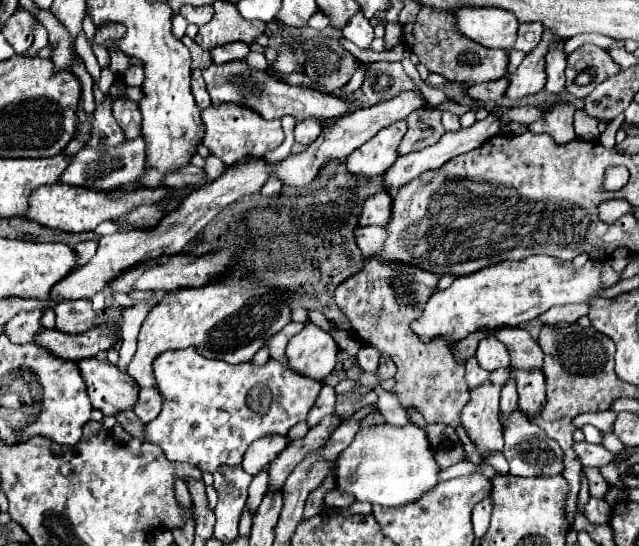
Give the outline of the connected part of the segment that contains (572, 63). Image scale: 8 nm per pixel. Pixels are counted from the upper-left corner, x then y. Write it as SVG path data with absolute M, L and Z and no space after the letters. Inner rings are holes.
M585 43L567 57L567 91L575 97L587 97L595 85L617 71L621 71L621 67L611 59L607 49ZM585 71L591 71L591 81L587 85L579 85L577 77Z

